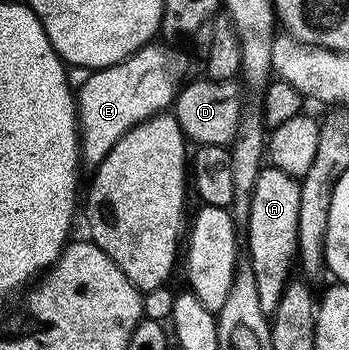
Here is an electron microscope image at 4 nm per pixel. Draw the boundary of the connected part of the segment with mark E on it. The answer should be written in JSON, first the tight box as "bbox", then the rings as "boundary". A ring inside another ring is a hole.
{"bbox":[76,42,176,170],"boundary":[[[151,42],[139,48],[132,59],[122,60],[107,68],[95,68],[76,92],[76,111],[78,113],[78,131],[80,133],[80,160],[90,170],[97,169],[98,163],[105,158],[120,142],[128,130],[150,116],[165,113],[174,103],[176,83],[174,72],[170,69],[170,56],[158,45]],[[134,63],[138,65],[134,68]],[[134,76],[142,80],[145,76],[154,76],[154,84],[137,84]]]}

